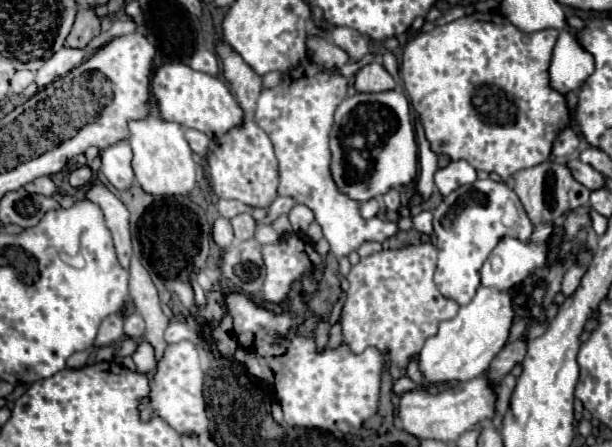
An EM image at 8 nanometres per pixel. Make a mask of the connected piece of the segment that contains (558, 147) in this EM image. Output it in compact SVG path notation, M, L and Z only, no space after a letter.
M567 127L567 129L563 129L559 133L557 141L553 143L553 155L555 157L561 157L561 159L563 157L569 157L569 155L573 155L577 151L579 145L581 145L581 141L579 141L577 133L571 127Z

